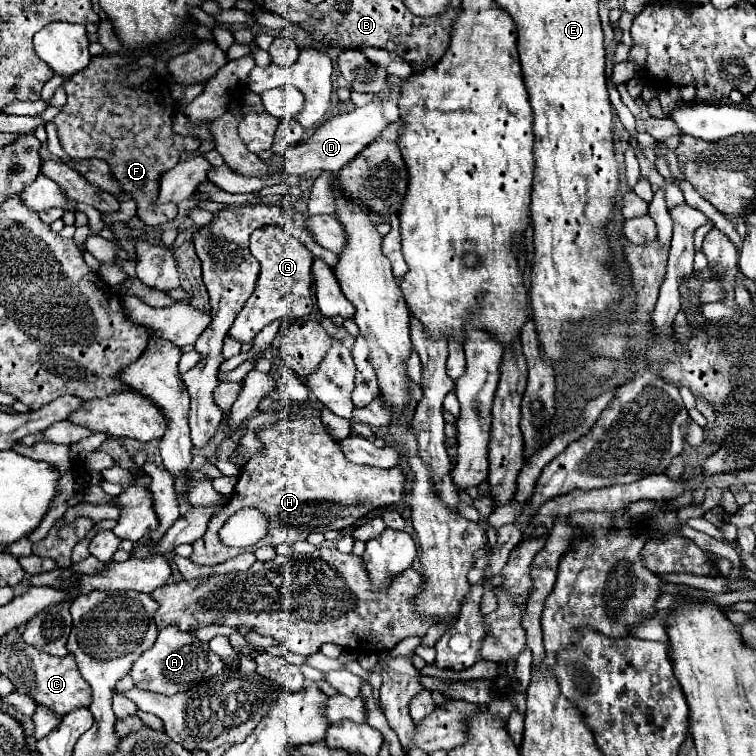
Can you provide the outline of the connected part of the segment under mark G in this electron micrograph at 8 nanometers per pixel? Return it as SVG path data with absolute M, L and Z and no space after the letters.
M264 227L256 229L250 237L250 253L260 263L260 275L256 283L256 291L246 301L244 309L238 313L234 325L230 327L230 335L240 343L252 341L256 333L280 317L304 317L312 311L312 253L294 239L282 227Z

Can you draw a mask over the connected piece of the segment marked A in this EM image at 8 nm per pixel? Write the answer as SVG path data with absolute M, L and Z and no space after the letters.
M168 627L158 633L154 647L136 659L136 665L132 665L130 675L138 689L156 691L162 695L176 695L180 691L192 689L192 685L198 685L214 677L222 669L224 669L222 659L214 651L210 651L208 643L198 641L192 633L182 633L176 627Z

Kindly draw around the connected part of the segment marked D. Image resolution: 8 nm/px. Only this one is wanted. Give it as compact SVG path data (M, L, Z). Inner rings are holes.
M374 101L374 103L368 103L366 107L356 107L350 113L328 119L314 131L312 137L302 139L298 145L290 147L282 155L274 155L266 163L270 169L280 169L286 175L304 175L310 171L338 173L346 163L350 163L356 157L356 153L360 153L370 141L374 141L386 125L388 123L382 117L382 103Z

